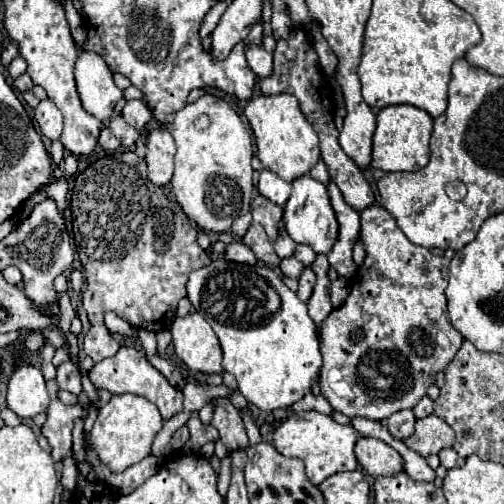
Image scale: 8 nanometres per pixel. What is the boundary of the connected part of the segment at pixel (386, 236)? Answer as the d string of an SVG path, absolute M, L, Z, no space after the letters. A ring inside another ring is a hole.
M368 206L360 212L362 240L366 248L364 264L358 268L356 282L352 284L350 296L338 310L332 310L320 334L320 352L324 358L320 380L326 384L326 376L332 368L340 368L344 380L352 390L350 400L334 396L332 390L322 390L334 410L346 416L360 416L368 420L384 420L404 408L414 408L426 390L434 384L438 372L442 372L454 354L460 350L462 334L452 328L446 310L444 290L448 286L448 264L446 256L434 256L428 248L414 246L404 232L398 228L392 214L382 206Z

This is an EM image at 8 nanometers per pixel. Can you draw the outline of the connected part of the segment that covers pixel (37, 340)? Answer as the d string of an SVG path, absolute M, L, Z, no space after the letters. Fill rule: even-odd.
M32 332L32 334L24 340L24 346L26 346L28 352L36 352L36 350L40 350L40 348L44 346L44 338L42 338L42 334L40 334L40 332Z

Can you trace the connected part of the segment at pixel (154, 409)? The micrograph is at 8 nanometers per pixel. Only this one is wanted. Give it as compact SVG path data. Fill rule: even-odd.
M116 394L106 406L98 410L98 418L90 432L92 446L98 458L112 470L124 472L128 466L144 460L150 454L156 434L162 430L164 418L158 412L158 406L150 400L136 394Z

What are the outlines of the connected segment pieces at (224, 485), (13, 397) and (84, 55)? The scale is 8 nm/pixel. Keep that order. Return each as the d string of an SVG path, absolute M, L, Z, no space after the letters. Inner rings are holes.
M230 456L222 460L222 468L220 468L220 476L218 476L218 492L224 498L230 486Z
M18 366L8 382L8 408L20 418L34 418L48 408L48 392L42 370L36 366Z
M80 52L74 76L84 110L98 120L108 120L116 102L122 98L122 90L116 86L104 58L96 52Z

